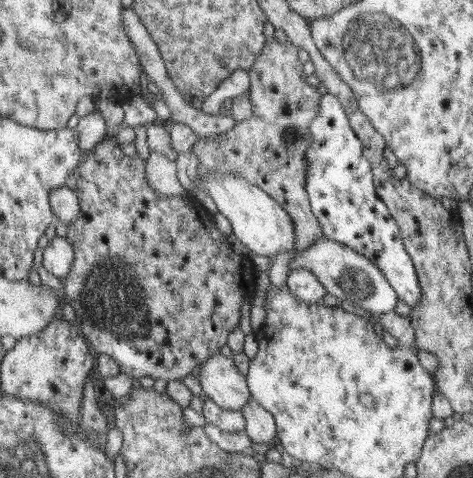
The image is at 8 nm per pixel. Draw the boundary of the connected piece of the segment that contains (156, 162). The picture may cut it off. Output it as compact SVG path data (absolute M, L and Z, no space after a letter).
M152 151L146 162L147 181L161 197L173 197L185 191L177 177L176 162L166 154Z

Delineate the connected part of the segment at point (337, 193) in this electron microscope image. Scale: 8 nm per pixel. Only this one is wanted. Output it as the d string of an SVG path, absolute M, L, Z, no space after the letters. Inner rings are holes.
M330 93L323 95L319 115L310 123L310 130L314 142L306 151L306 190L324 238L342 243L373 261L398 294L398 299L412 310L422 295L416 270L406 253L399 225L390 216L389 207L382 202L373 185L370 161L365 157L361 140L349 125L338 97Z

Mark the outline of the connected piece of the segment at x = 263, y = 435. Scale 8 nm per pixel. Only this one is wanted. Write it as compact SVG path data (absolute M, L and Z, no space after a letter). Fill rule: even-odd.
M254 398L242 407L245 415L246 434L258 444L270 444L277 438L277 426L274 417L268 413Z

